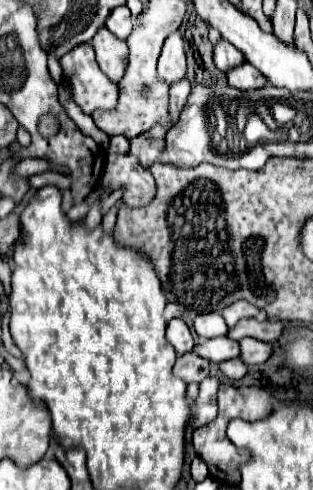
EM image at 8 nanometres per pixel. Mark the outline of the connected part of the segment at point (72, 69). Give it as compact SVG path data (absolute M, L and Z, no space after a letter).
M79 44L61 60L63 76L71 86L73 100L85 114L95 110L113 110L117 106L117 84L111 82L95 62L93 46Z

